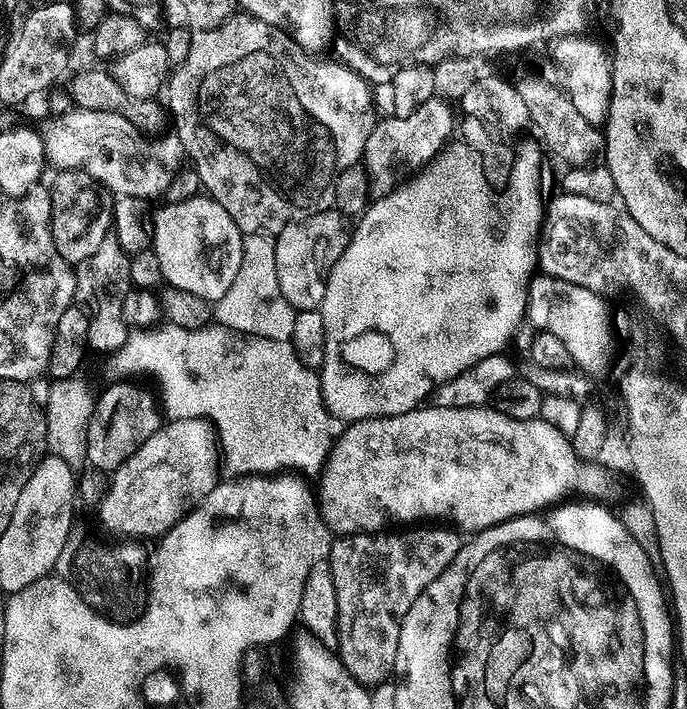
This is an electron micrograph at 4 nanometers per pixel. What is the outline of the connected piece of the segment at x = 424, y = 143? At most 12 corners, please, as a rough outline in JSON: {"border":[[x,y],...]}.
{"border":[[451,103],[373,123],[362,157],[373,197],[439,156]]}

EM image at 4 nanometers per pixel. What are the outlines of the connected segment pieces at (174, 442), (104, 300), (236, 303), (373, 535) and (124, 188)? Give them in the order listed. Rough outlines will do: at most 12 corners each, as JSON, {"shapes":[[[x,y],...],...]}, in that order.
{"shapes":[[[169,419],[111,473],[116,538],[159,538],[214,490],[216,430]],[[113,234],[75,267],[91,351],[125,344],[129,255]],[[271,235],[244,236],[242,266],[212,304],[215,323],[292,339]],[[452,526],[337,535],[338,659],[395,673],[402,622],[454,562]],[[73,107],[38,131],[53,169],[113,197],[167,193],[178,164],[121,112]]]}

